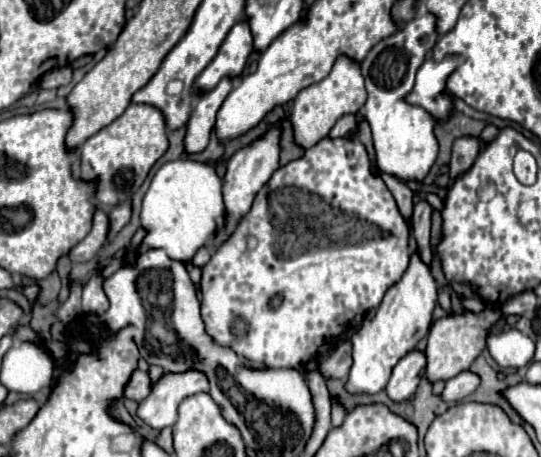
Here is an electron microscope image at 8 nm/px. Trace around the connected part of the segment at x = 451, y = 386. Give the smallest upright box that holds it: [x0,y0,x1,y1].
[442,371,480,403]

